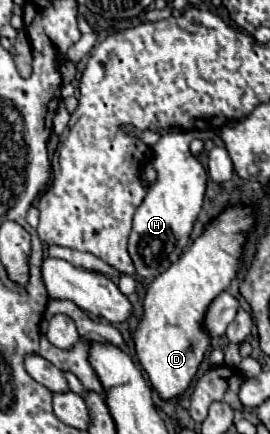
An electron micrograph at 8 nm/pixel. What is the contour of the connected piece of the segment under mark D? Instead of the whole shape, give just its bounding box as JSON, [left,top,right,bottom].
[134,208,254,398]

